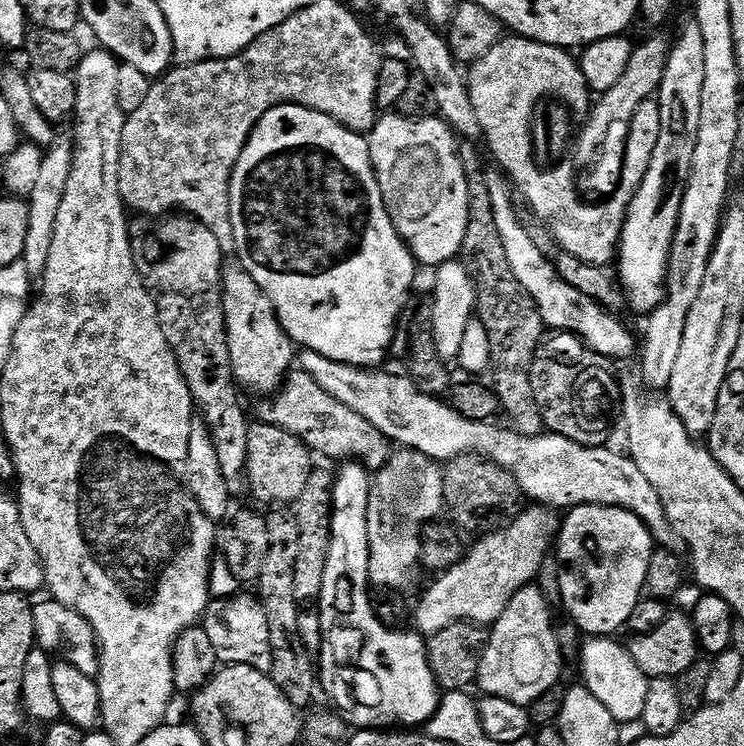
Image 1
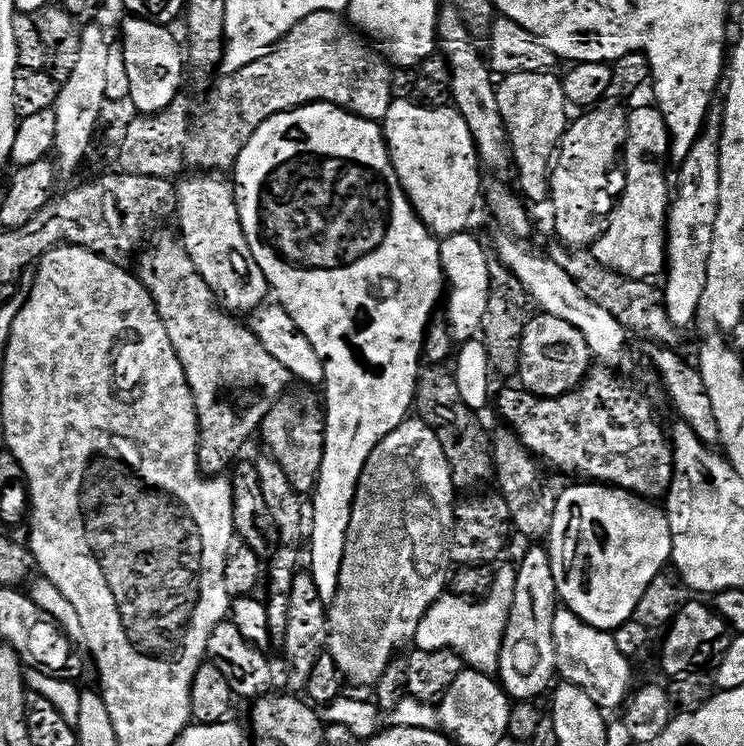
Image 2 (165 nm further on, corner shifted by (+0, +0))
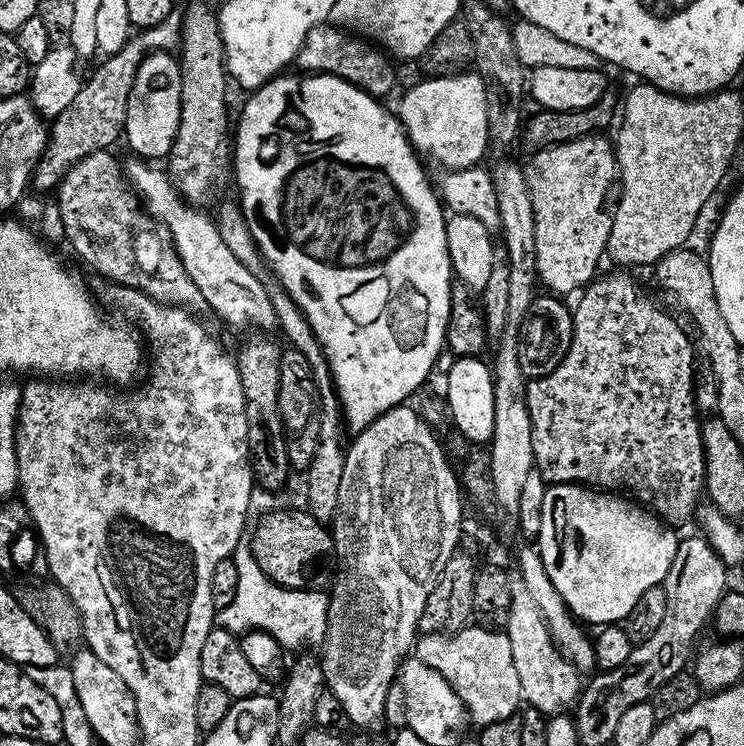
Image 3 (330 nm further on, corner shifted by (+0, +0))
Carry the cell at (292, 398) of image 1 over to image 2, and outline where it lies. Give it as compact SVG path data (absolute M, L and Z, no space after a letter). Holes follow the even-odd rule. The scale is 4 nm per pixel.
M175 235L172 236L164 236L156 241L153 239L152 248L150 244L143 249L139 257L138 279L156 303L162 326L166 326L166 334L170 338L170 346L174 346L174 354L178 354L178 362L182 362L182 370L194 398L200 427L200 449L196 451L200 471L205 477L219 476L233 467L240 447L251 436L255 437L259 433L261 422L266 414L270 414L280 397L289 391L288 383L293 383L294 377L290 370L286 370L286 366L282 366L282 362L278 362L278 358L266 351L266 346L262 346L260 339L252 333L251 327L244 325L243 328L234 321L237 319L221 308L210 286L206 286L206 282L198 274L194 262L190 262L190 254L186 254L183 243Z

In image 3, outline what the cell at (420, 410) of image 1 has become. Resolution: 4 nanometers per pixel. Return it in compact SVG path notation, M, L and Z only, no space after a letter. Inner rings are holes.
M132 158L126 164L126 179L138 193L147 215L157 225L165 224L160 226L166 229L175 244L176 252L182 258L182 266L186 266L186 274L190 274L198 290L202 290L202 298L206 298L208 308L216 311L232 328L275 329L278 323L265 281L260 281L261 277L257 273L246 270L246 266L234 258L230 246L226 246L222 238L217 221L200 212L204 210L189 204L172 183L169 173L159 172L156 168L159 167Z

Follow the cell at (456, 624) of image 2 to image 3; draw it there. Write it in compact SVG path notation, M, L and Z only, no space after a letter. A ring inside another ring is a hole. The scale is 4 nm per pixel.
M469 626L447 638L421 635L414 649L414 656L448 679L450 686L468 708L473 725L498 724L503 720L513 719L521 711L524 691L518 682L510 638L503 631Z

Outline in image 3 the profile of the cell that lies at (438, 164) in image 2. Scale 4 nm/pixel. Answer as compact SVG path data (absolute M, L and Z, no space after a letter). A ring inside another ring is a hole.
M475 74L451 76L442 80L425 79L416 90L403 93L398 119L408 134L408 140L425 161L433 160L448 172L465 172L481 163L480 159L490 149L488 139L488 111L486 110L486 86Z

